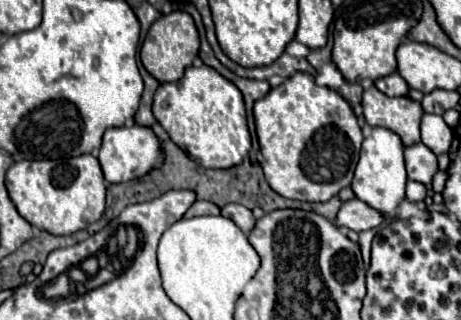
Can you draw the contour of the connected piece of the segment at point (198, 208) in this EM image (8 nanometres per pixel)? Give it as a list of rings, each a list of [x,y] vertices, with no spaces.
[[[196,200],[190,210],[186,212],[188,218],[192,216],[204,216],[204,214],[212,214],[212,216],[218,216],[220,214],[220,206],[214,204],[214,202],[202,202],[202,200]]]

